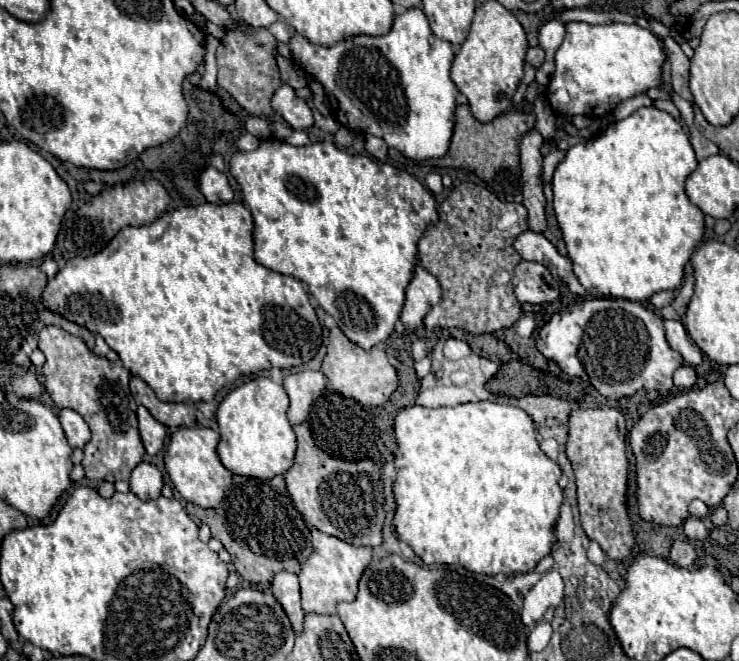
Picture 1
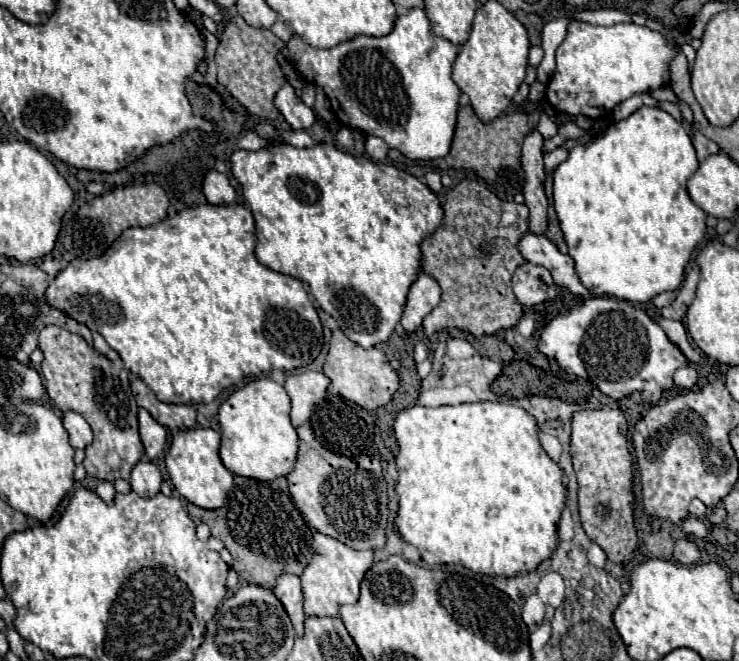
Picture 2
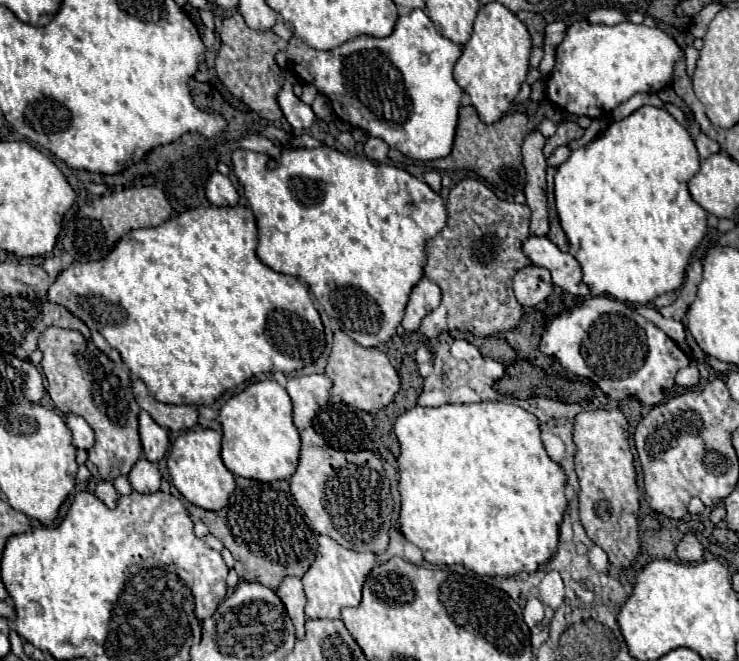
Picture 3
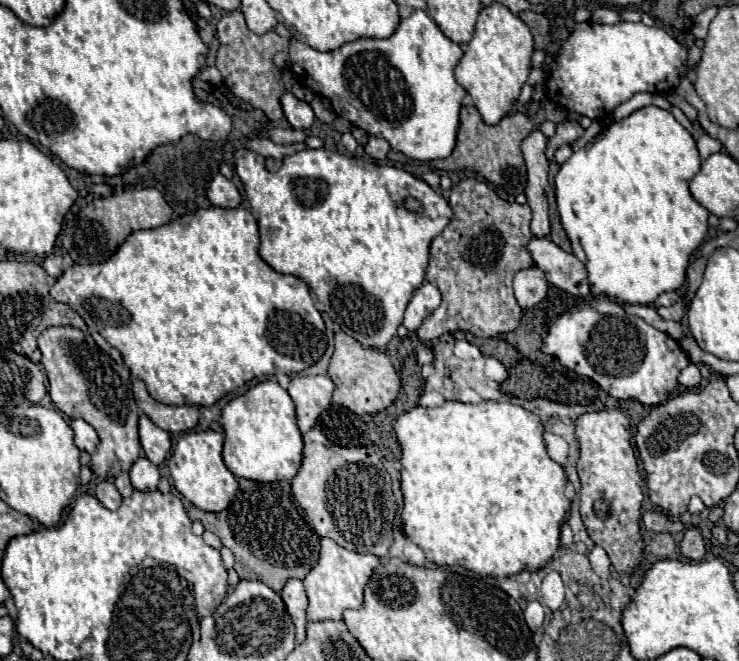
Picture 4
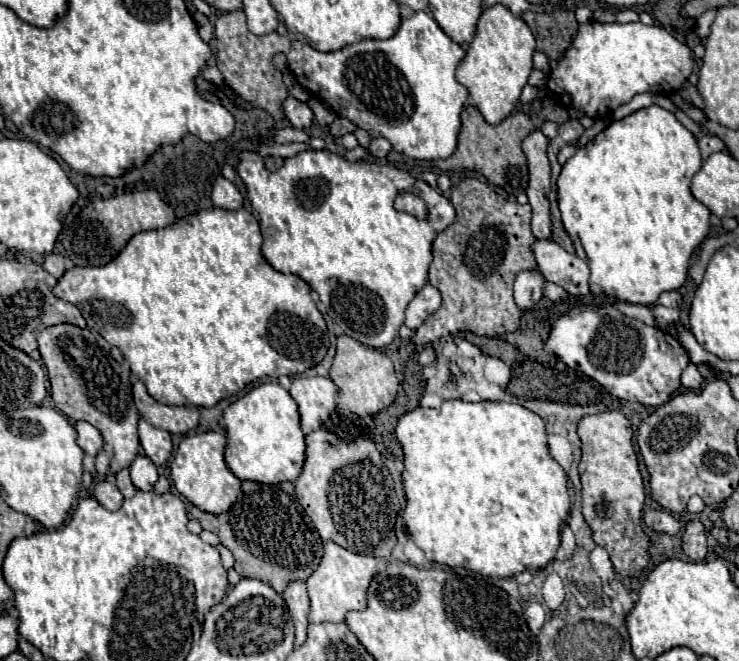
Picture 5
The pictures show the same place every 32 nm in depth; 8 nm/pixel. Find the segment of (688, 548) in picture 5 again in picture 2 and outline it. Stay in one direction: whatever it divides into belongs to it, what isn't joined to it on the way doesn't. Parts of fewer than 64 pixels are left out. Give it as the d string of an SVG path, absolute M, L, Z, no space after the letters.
M686 538L686 540L680 540L680 550L678 550L678 558L682 562L696 562L700 558L700 550L698 546L692 542L692 538Z

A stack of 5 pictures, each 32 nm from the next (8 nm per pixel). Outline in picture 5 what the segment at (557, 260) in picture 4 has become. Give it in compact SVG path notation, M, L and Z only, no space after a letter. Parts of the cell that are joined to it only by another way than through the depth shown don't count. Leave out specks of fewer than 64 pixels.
M536 240L532 244L538 270L548 282L562 286L572 296L586 296L588 290L588 266L576 254L566 252L552 240Z

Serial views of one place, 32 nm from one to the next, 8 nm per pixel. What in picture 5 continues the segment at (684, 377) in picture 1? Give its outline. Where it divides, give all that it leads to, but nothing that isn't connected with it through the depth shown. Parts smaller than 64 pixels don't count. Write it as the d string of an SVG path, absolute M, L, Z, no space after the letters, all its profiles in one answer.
M688 364L688 368L682 372L682 376L680 376L680 382L682 382L682 386L686 386L686 388L692 388L692 390L696 390L696 388L700 388L700 384L702 384L702 374L698 372L698 368L696 368L696 364Z

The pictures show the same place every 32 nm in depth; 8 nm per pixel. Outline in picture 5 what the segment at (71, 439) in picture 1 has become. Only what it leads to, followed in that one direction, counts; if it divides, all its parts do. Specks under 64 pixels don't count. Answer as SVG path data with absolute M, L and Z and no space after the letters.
M78 420L78 422L74 424L74 428L76 428L76 434L78 434L76 444L78 444L86 454L96 456L98 450L102 448L102 436L100 436L100 432L98 432L92 424L88 424L88 422L84 422L84 420Z

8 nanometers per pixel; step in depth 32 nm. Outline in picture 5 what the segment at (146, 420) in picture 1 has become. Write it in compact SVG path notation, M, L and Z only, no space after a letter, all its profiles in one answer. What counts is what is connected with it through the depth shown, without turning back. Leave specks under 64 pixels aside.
M140 418L138 432L140 432L140 444L144 448L144 454L156 466L164 466L172 454L172 436L166 430L152 426L144 418Z

